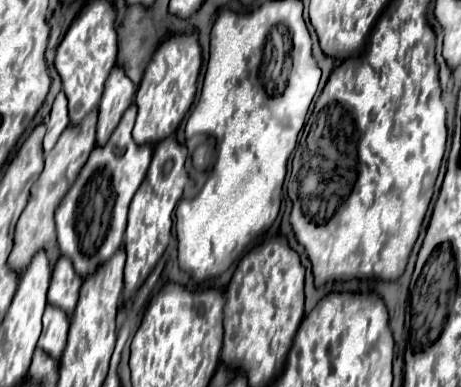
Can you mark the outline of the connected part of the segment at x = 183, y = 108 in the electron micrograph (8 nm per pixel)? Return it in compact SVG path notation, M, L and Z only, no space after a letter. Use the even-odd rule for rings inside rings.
M197 31L171 35L157 47L135 95L139 113L133 127L133 141L137 145L157 143L175 133L175 129L179 127L181 119L185 117L185 113L193 103L199 69L201 69L201 45L197 41Z

